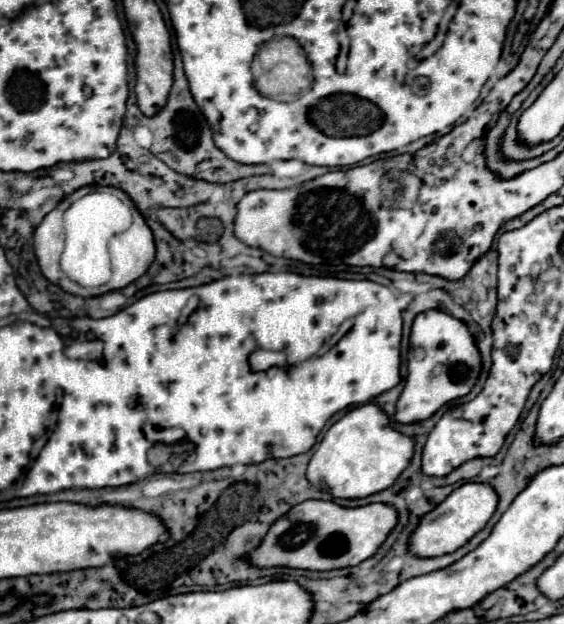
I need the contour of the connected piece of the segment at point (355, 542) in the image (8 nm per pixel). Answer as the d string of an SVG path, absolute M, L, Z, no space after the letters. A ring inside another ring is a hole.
M305 500L275 520L261 544L245 556L257 568L285 566L301 570L337 570L357 566L377 552L397 524L397 512L389 504L343 508L331 500Z

